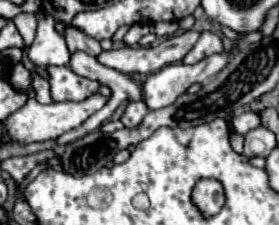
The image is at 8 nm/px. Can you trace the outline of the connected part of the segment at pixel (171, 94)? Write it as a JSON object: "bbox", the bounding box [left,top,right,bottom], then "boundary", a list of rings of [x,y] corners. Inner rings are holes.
{"bbox":[142,50,232,110],"boundary":[[[224,50],[222,54],[212,54],[210,58],[202,58],[202,62],[196,62],[194,66],[176,62],[176,64],[168,64],[162,70],[150,74],[142,86],[148,108],[158,110],[158,108],[170,106],[180,94],[188,90],[190,84],[208,82],[228,64],[230,56],[232,52]]]}

